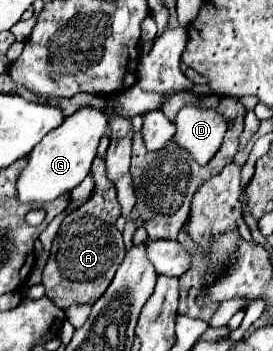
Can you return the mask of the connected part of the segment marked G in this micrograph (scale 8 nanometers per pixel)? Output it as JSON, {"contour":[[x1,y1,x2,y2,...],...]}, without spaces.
{"contour":[[87,105,75,111,73,115,65,117,65,121,57,129,53,129,53,133,47,133,37,143,37,149,33,149,33,153,29,155,29,163,25,165,17,181,19,201,21,203,29,203,29,201,47,203,71,191,73,187,77,187,89,175,91,163,97,155,99,141,105,133,107,133,107,117,97,107]]}

